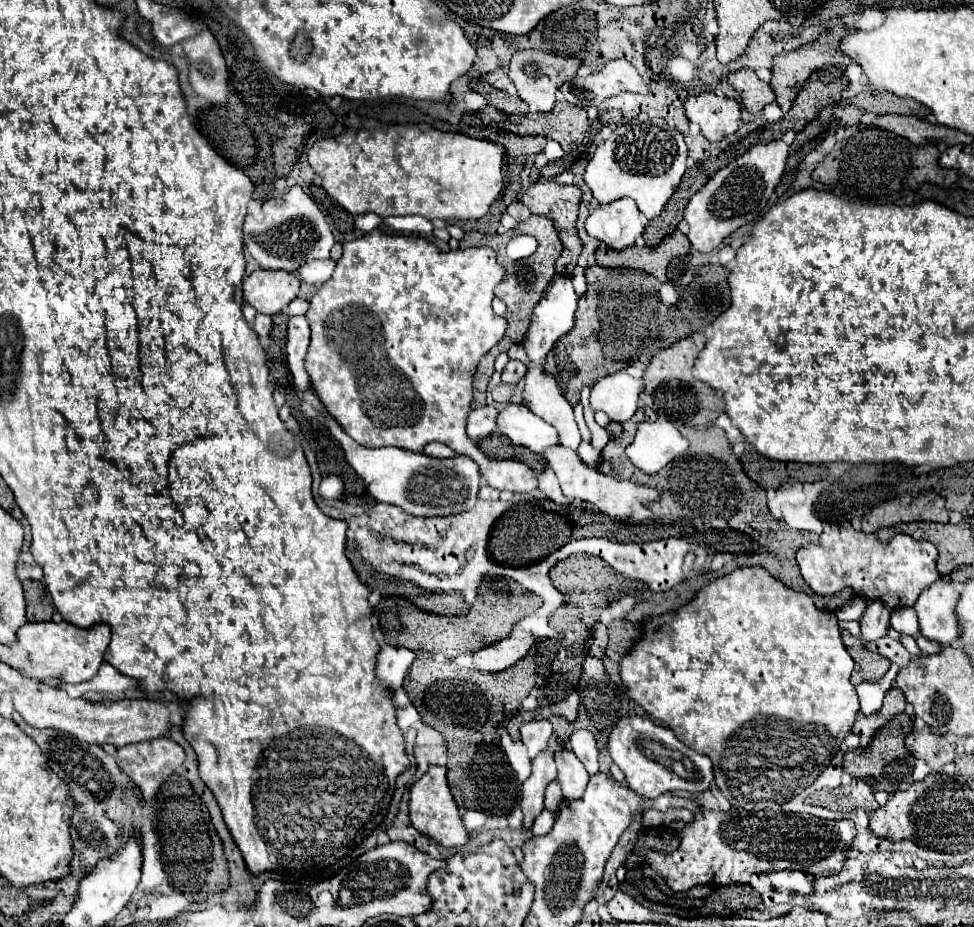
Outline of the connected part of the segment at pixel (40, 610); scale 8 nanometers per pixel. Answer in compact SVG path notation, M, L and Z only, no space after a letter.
M24 580L24 598L26 598L26 612L30 622L46 622L52 618L52 600L46 594L46 588L38 580Z

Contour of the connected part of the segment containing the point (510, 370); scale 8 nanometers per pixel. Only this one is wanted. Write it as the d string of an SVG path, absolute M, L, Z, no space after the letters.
M510 360L506 368L502 370L502 382L504 384L518 384L526 376L526 366L520 360Z

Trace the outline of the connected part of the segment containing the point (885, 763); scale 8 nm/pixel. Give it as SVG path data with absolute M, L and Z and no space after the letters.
M905 713L896 715L878 730L872 742L862 750L850 750L844 754L844 770L860 780L866 780L874 790L894 792L912 784L914 756L906 750L905 738L914 728L915 716Z

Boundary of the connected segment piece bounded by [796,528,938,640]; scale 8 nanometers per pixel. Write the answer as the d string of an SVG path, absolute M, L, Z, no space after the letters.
M824 528L820 542L800 548L796 560L806 584L816 594L836 594L846 586L866 594L868 608L860 620L864 640L886 636L890 608L912 606L918 594L938 578L938 548L932 542L914 540L910 534L896 534L890 542L880 542L876 534L864 534L856 528Z

